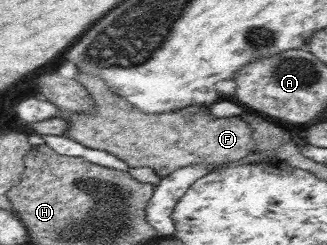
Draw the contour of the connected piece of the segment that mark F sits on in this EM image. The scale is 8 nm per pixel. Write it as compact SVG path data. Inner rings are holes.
M78 74L78 80L88 86L86 90L93 97L98 108L88 114L73 113L72 111L61 109L58 116L69 122L65 135L90 148L101 151L106 150L106 152L126 160L131 168L150 167L156 170L161 178L164 178L184 166L222 164L240 160L240 158L244 158L244 156L254 152L255 142L251 134L251 128L240 116L216 118L204 106L190 106L190 108L186 106L186 110L174 110L174 114L150 114L150 116L144 116L142 110L132 108L132 104L126 104L124 98L114 94L102 78L96 78L92 74Z

